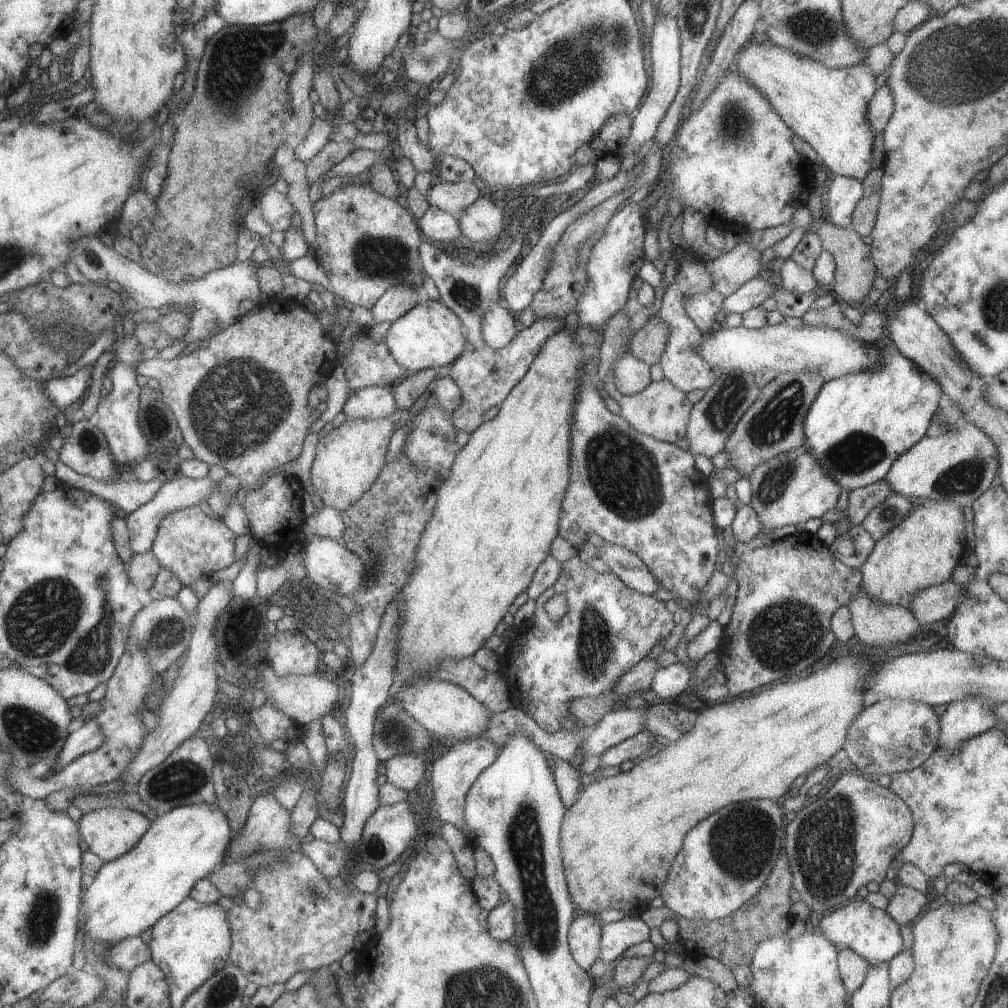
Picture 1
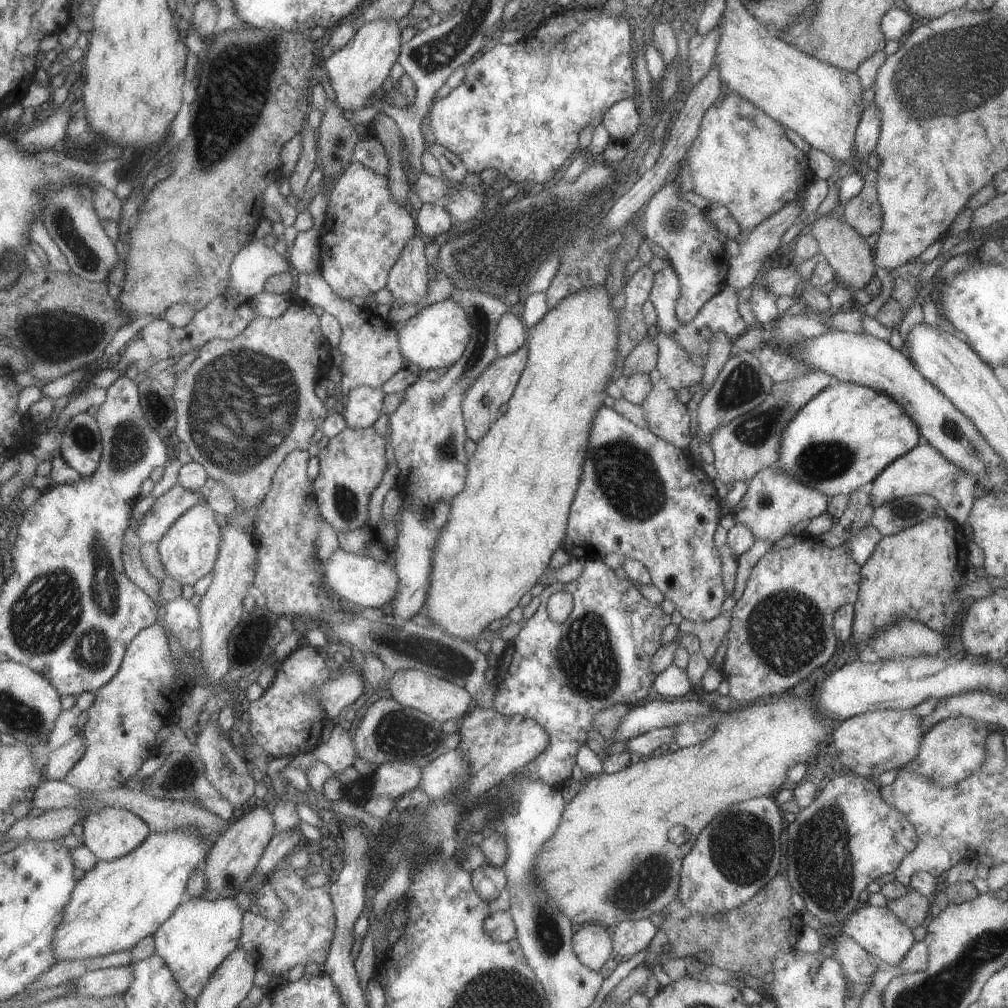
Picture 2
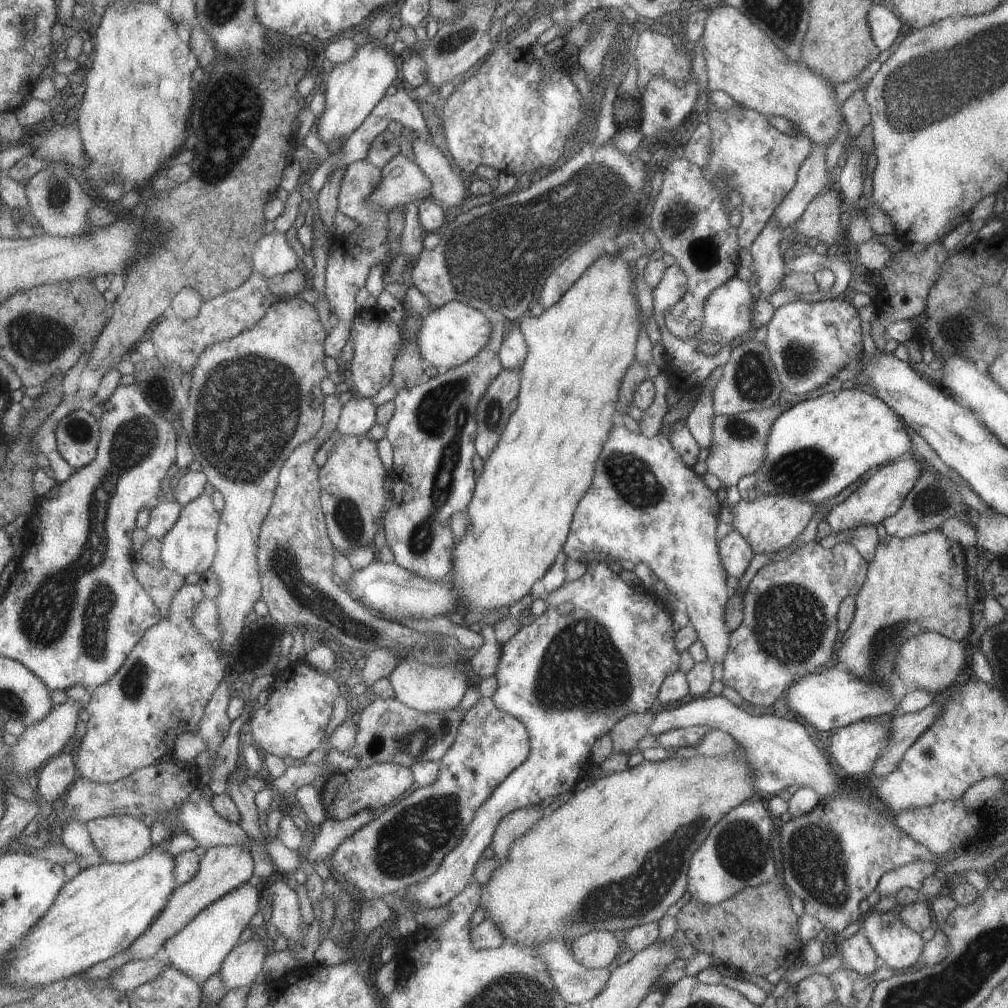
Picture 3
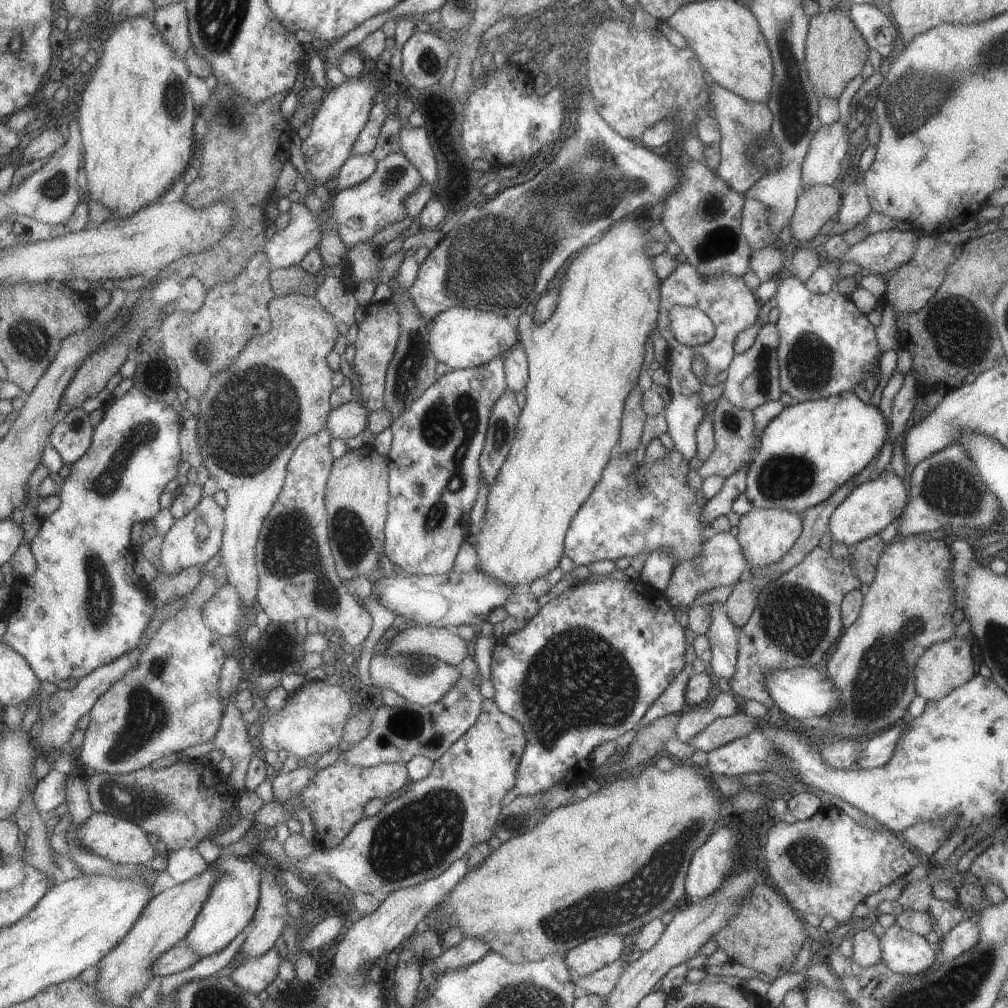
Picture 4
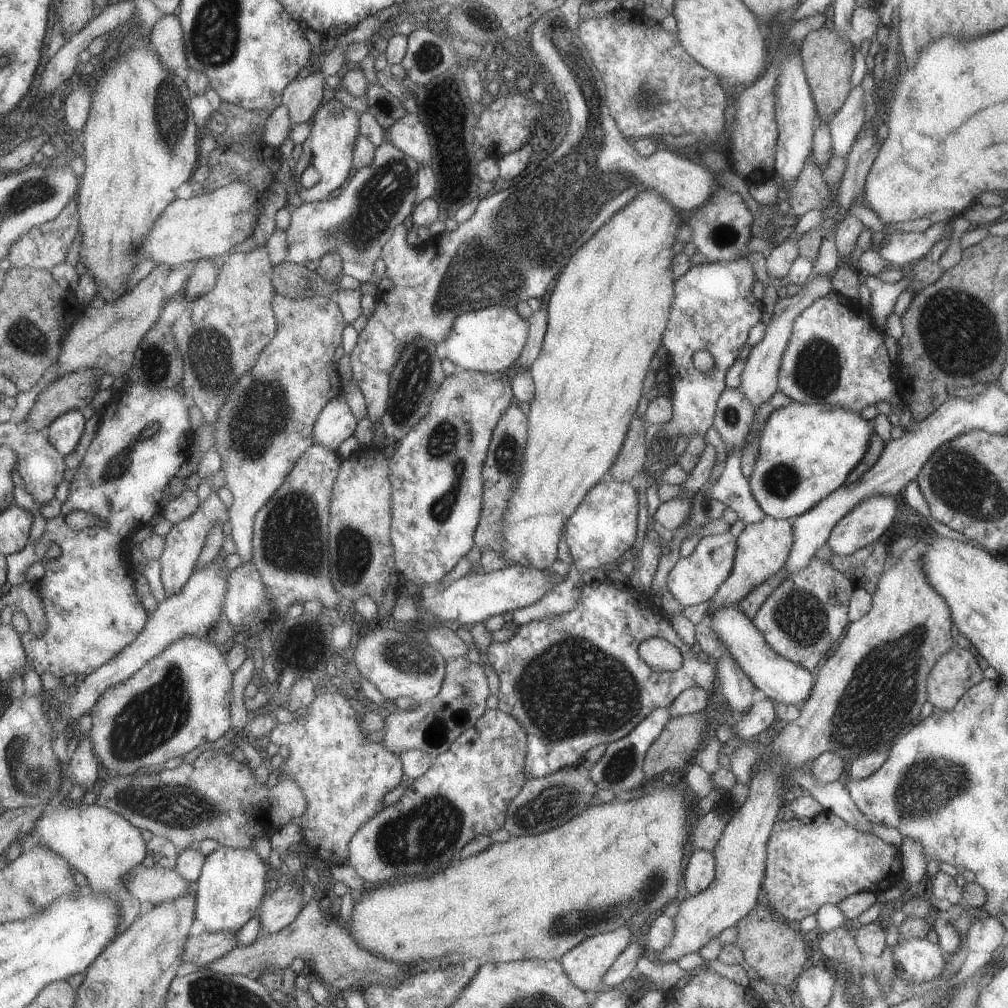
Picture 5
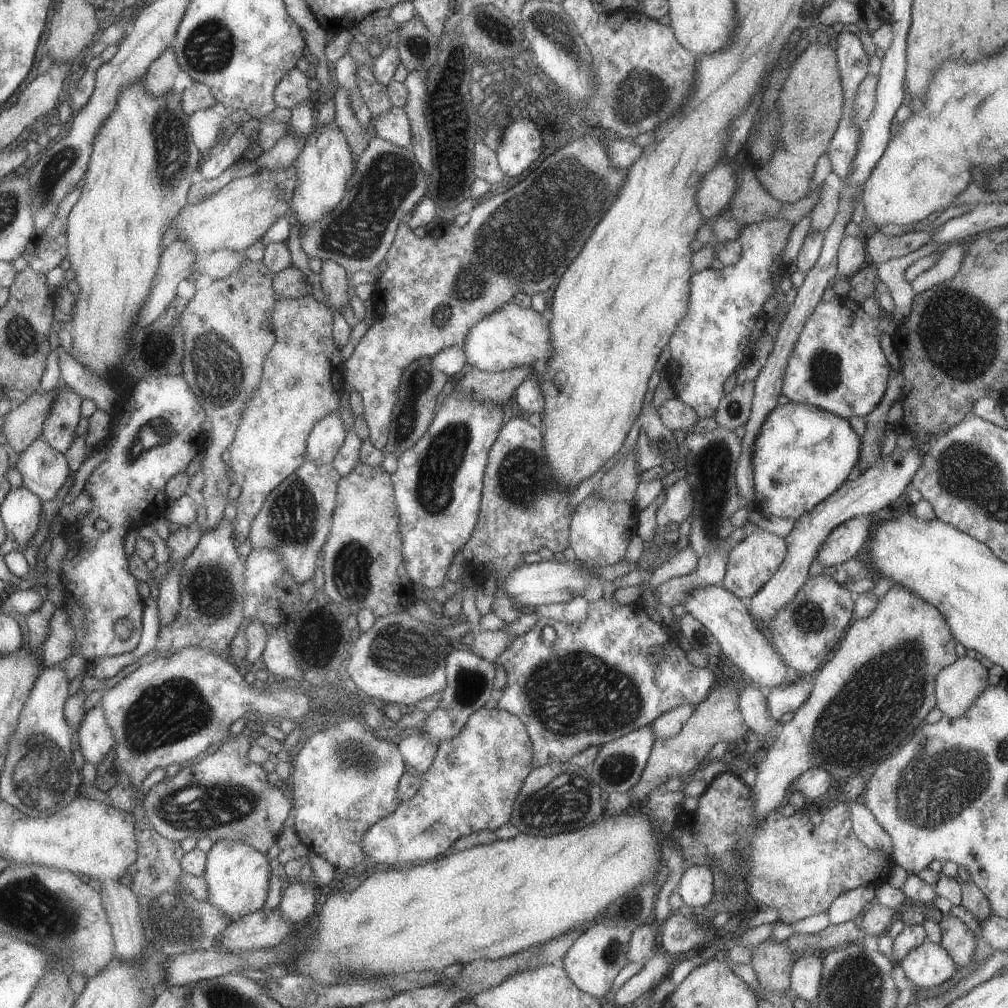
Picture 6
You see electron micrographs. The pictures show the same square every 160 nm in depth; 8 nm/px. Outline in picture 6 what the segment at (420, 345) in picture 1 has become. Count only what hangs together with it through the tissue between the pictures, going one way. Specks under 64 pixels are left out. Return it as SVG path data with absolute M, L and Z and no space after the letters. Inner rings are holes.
M512 302L505 303L489 316L476 322L468 330L461 346L467 367L492 373L527 368L531 374L535 374L552 352L548 323L541 322L541 315L531 307L521 308Z

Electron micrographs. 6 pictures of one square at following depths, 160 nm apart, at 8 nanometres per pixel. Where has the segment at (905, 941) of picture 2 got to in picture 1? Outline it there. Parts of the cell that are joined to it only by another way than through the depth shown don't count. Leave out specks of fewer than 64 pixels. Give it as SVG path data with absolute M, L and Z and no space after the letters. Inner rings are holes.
M855 898L844 907L827 912L819 920L818 926L829 942L847 946L867 962L874 964L889 962L903 949L900 926L887 914L887 911L867 904L863 898Z

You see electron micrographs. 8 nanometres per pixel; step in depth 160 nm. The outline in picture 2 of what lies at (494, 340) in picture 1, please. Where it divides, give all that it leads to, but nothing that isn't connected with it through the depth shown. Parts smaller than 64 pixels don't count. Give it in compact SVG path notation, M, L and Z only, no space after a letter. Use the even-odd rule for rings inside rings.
M515 311L505 313L495 329L496 351L499 357L507 356L524 346L527 328Z

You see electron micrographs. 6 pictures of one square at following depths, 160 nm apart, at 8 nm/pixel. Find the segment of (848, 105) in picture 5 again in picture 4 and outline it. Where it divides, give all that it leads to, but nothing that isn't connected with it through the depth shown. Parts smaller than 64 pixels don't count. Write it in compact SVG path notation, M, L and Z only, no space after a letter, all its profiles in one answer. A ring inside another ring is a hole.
M837 120L815 131L801 167L802 188L807 185L831 185L842 176L841 160L849 151L850 133Z

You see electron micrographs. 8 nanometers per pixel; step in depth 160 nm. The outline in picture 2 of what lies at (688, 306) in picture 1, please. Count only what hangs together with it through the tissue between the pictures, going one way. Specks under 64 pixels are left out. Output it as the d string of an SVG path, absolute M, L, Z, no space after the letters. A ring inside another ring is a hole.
M715 333L709 341L706 361L702 368L703 374L699 386L705 390L715 382L721 367L730 357L732 340L729 340L723 333Z

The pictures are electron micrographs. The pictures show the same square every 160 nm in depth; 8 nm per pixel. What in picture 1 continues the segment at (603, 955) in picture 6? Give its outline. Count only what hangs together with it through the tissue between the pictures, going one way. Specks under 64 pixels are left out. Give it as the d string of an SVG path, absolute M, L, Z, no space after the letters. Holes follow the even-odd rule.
M576 914L568 928L568 949L572 959L584 970L589 967L600 953L602 925L598 916Z

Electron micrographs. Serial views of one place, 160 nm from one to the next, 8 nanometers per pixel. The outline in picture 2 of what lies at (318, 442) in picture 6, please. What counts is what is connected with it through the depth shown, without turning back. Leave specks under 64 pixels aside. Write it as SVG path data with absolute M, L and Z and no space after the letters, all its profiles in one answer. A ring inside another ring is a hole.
M361 385L352 388L346 395L347 400L345 400L339 413L347 427L367 428L381 415L384 394L380 389Z

